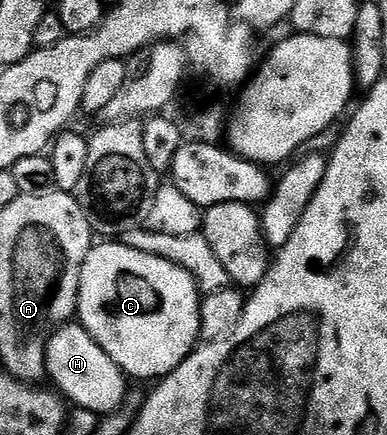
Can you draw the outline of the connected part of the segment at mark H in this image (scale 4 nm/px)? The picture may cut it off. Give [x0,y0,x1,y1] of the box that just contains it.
[46,322,130,418]

